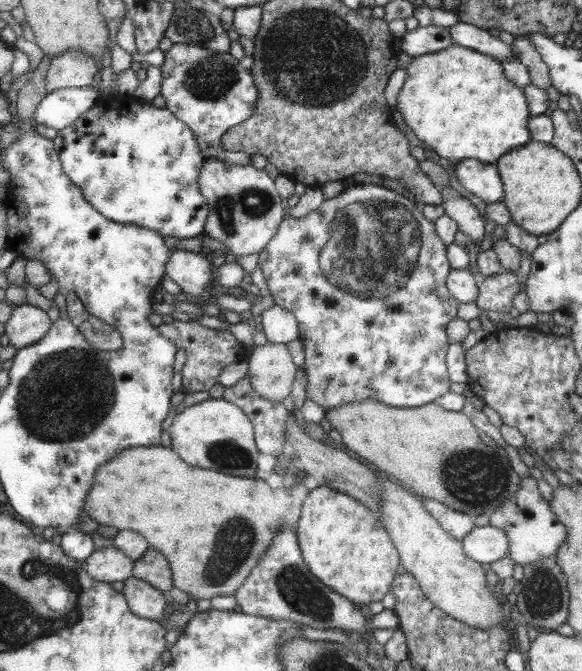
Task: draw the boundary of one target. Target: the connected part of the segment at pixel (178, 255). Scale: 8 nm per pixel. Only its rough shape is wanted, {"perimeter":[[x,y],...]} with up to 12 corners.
{"perimeter":[[173,249],[166,274],[197,297],[211,280],[200,253]]}

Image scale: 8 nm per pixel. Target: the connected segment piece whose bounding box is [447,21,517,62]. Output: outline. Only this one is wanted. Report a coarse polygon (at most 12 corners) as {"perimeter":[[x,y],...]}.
{"perimeter":[[475,25],[447,29],[453,45],[505,62],[511,46]]}

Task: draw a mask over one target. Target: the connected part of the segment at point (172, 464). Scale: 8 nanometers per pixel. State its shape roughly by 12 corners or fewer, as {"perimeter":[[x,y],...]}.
{"perimeter":[[162,445],[95,469],[83,512],[133,530],[195,601],[237,592],[309,492]]}

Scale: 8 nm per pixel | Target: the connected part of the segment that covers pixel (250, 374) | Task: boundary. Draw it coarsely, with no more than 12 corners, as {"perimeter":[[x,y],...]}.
{"perimeter":[[284,344],[255,345],[245,361],[255,394],[289,396],[297,368]]}

